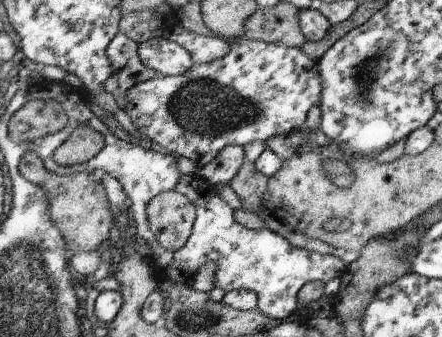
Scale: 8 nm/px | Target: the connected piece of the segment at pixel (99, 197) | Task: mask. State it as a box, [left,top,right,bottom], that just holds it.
[23,151,116,256]

